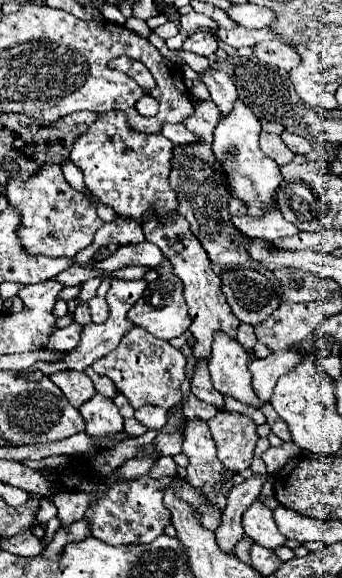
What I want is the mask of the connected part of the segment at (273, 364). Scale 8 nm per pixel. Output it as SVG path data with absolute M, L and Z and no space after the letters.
M293 349L273 351L265 359L253 359L249 363L249 371L253 375L253 389L257 397L261 401L269 401L281 373L289 373L289 369L295 369L295 365L299 365L301 361L303 355Z

